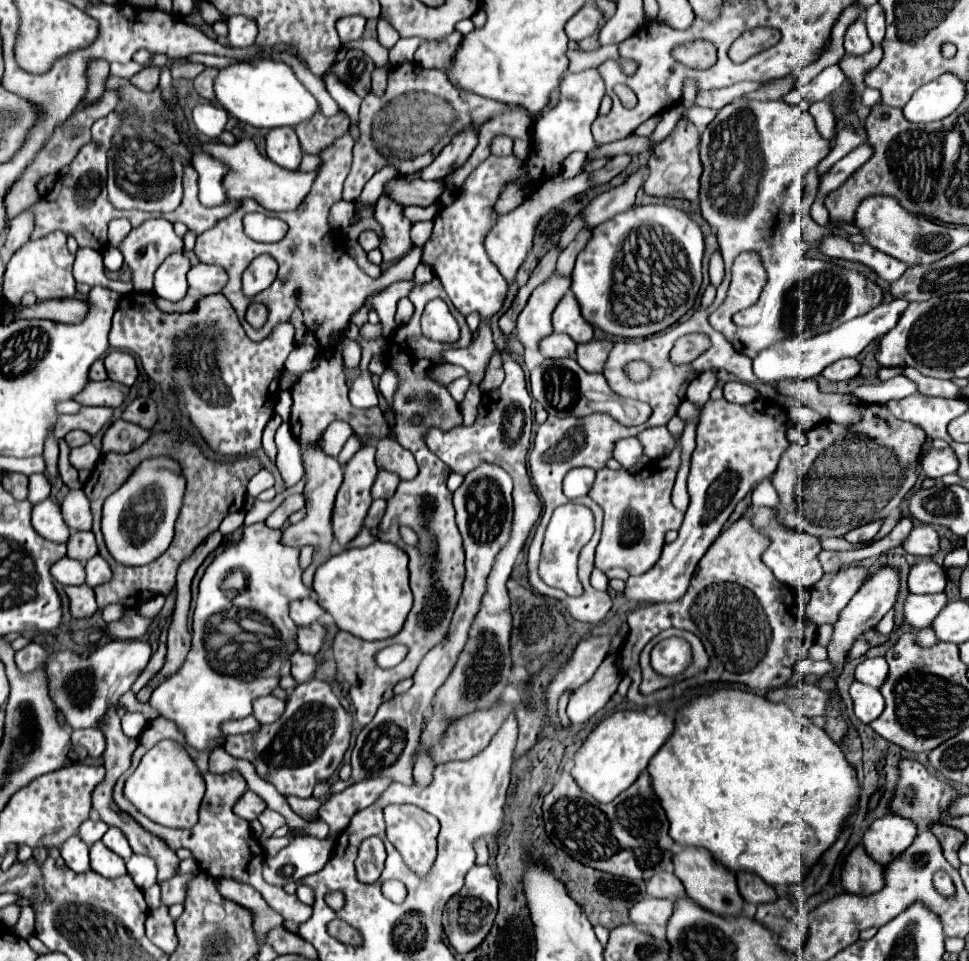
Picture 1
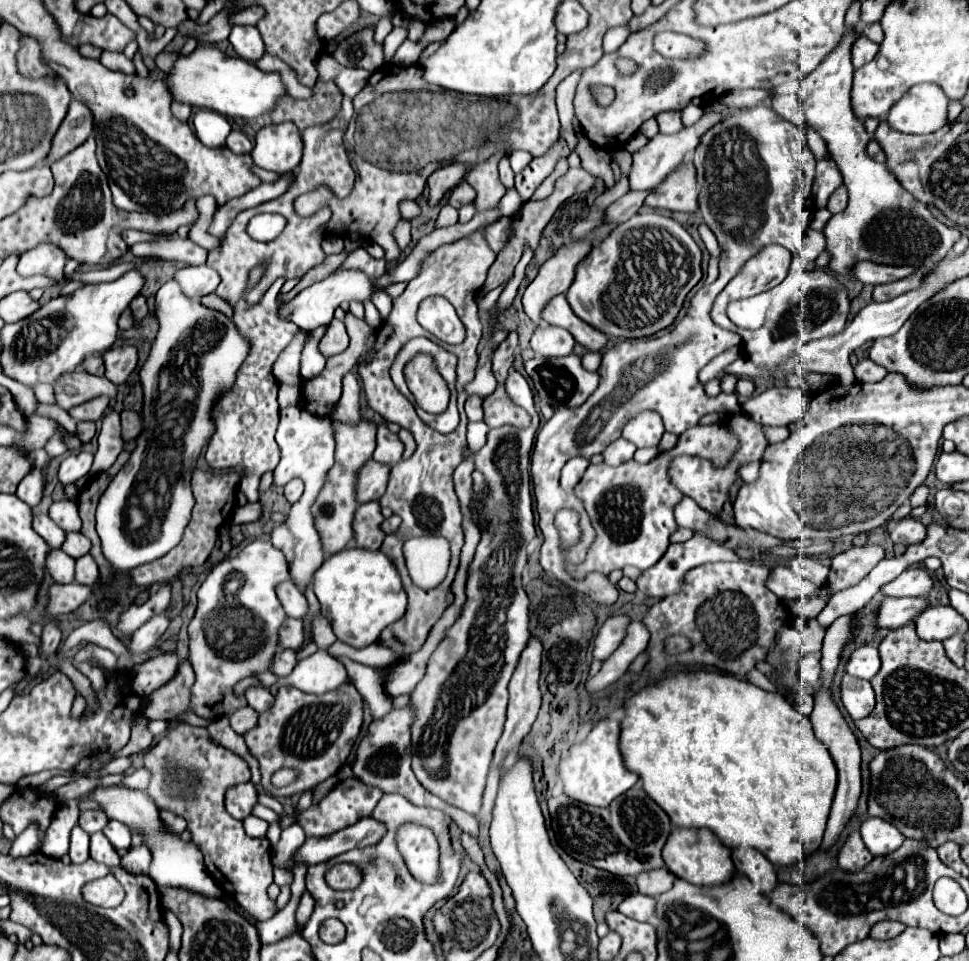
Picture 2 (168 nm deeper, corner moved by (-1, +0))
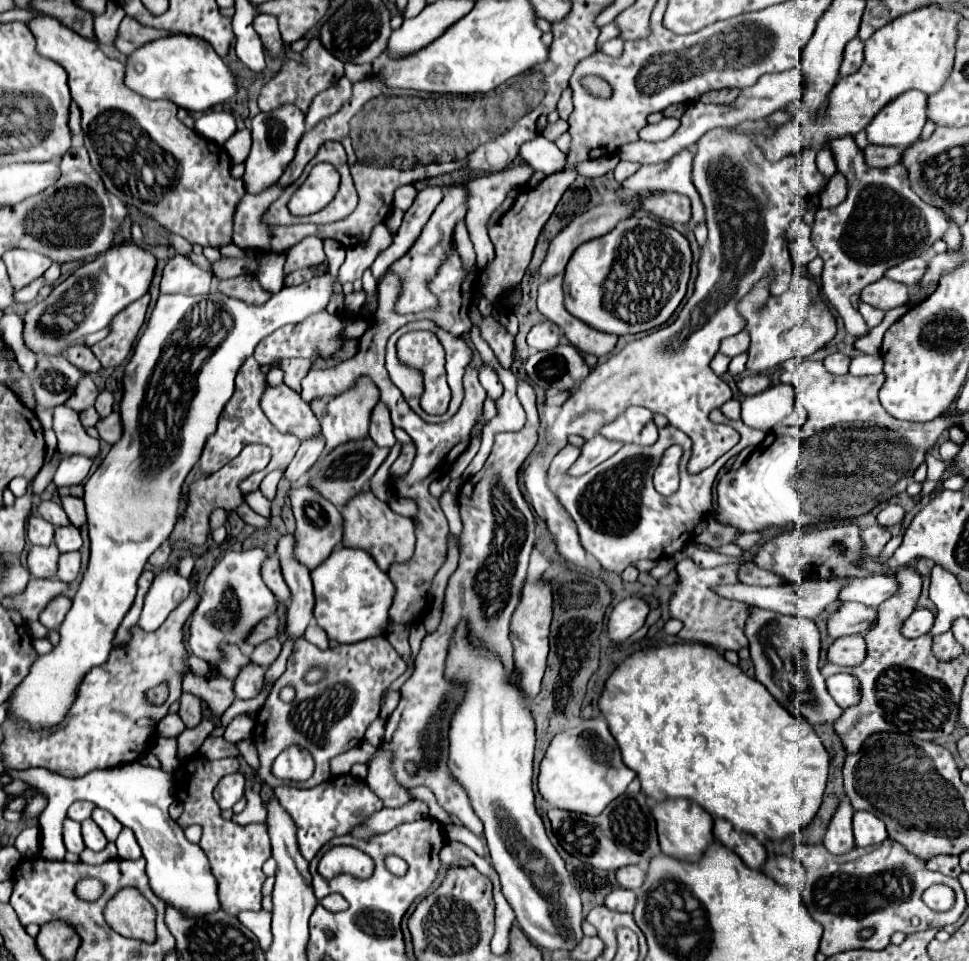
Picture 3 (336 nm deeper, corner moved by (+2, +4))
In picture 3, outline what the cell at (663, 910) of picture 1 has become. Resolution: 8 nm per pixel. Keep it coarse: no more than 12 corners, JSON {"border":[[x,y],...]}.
{"border":[[612,890],[604,902],[616,912],[634,912],[636,894]]}

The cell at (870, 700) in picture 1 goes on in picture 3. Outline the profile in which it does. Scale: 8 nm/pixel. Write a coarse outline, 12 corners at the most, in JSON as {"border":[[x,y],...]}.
{"border":[[846,672],[826,678],[842,710],[860,702],[860,680]]}

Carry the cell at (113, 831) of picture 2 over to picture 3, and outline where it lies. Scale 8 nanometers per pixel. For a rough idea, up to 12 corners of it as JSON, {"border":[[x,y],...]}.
{"border":[[96,808],[92,820],[108,838],[116,842],[122,824],[110,812]]}

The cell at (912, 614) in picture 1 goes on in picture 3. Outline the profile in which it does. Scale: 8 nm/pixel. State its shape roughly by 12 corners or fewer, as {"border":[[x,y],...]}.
{"border":[[848,602],[828,618],[832,640],[864,634],[878,608]]}

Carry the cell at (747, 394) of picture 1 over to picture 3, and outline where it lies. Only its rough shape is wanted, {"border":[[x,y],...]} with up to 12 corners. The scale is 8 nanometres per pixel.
{"border":[[752,374],[738,380],[744,396],[758,394],[772,384],[768,374]]}

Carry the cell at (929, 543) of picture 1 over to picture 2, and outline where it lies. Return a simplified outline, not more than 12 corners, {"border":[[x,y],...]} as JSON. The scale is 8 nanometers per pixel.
{"border":[[903,518],[891,530],[895,544],[911,546],[923,540],[925,526]]}

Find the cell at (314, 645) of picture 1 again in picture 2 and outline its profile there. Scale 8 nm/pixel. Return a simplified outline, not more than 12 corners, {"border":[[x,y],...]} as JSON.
{"border":[[287,618],[279,628],[279,650],[305,644],[303,620]]}

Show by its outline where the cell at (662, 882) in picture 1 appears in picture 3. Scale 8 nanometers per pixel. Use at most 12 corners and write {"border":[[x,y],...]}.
{"border":[[640,866],[616,870],[622,888],[638,890],[644,884]]}

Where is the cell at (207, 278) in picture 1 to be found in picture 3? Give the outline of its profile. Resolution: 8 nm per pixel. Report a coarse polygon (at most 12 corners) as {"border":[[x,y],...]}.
{"border":[[176,254],[164,266],[162,294],[208,294],[212,274]]}

